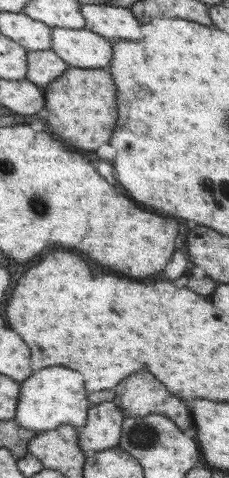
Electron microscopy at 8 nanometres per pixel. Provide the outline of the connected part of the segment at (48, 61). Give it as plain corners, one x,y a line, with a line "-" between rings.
51,49
44,51
28,51
29,82
37,87
45,88
50,82
61,76
68,68
68,64

